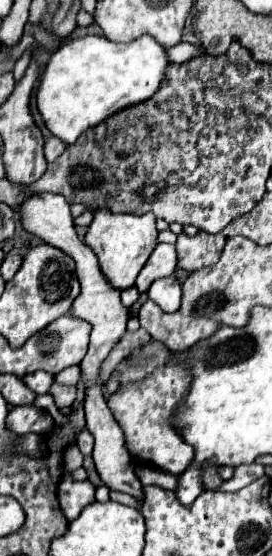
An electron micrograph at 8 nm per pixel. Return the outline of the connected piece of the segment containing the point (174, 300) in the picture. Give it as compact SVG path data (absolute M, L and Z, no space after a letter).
M176 275L156 279L148 289L148 297L156 305L160 305L166 313L174 313L180 307L180 299L182 299L180 281L176 279Z

